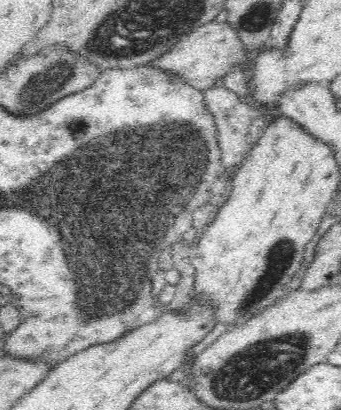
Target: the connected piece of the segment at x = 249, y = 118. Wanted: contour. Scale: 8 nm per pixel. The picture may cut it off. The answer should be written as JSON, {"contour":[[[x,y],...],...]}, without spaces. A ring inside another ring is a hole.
{"contour":[[[212,86],[204,90],[205,104],[209,112],[214,115],[216,121],[216,133],[218,133],[218,145],[221,146],[221,162],[225,168],[240,164],[254,148],[255,142],[262,136],[263,131],[270,124],[270,112],[266,107],[256,106],[238,97],[225,86]]]}

